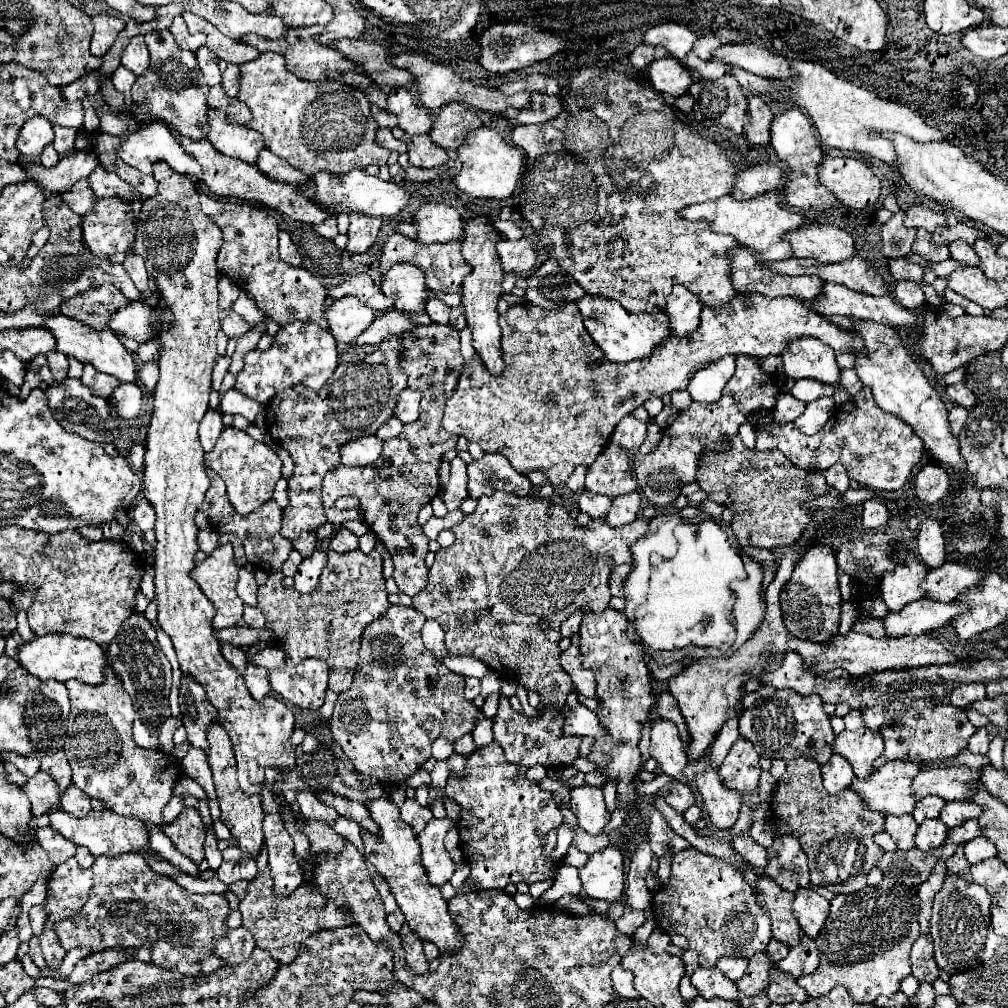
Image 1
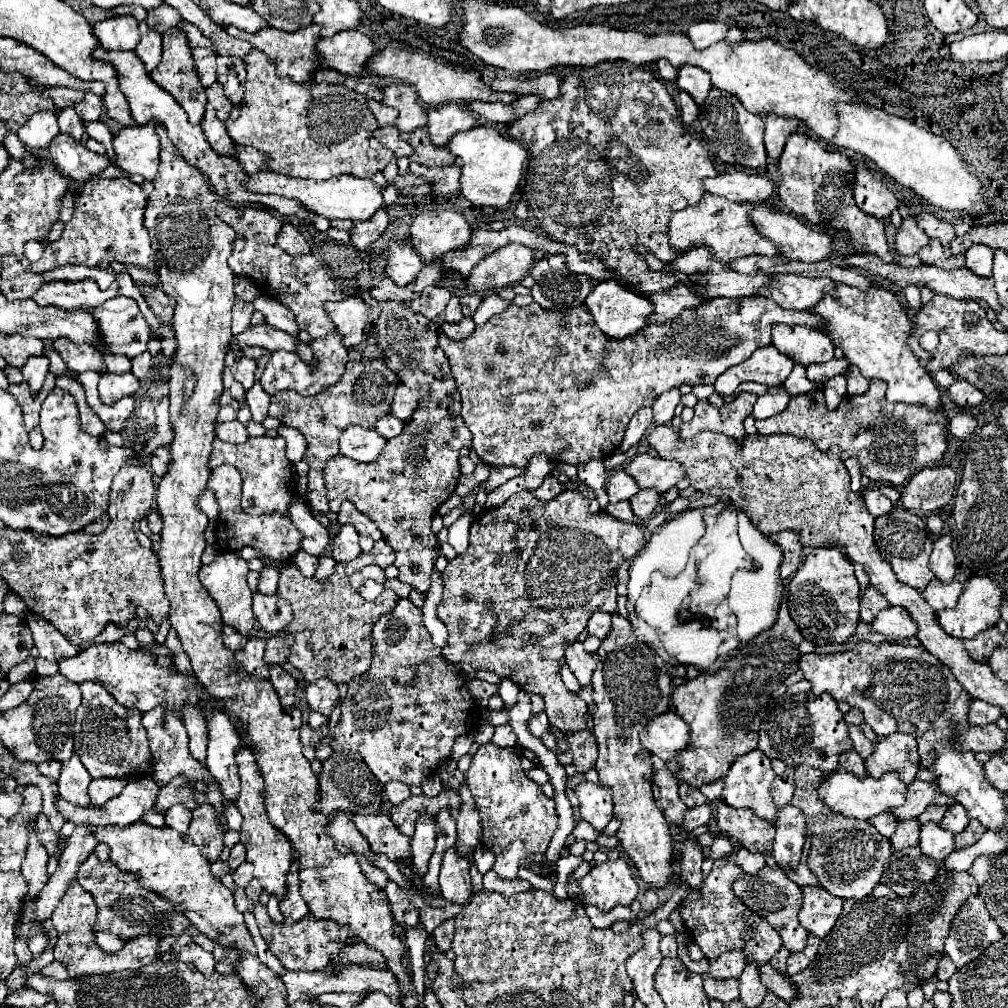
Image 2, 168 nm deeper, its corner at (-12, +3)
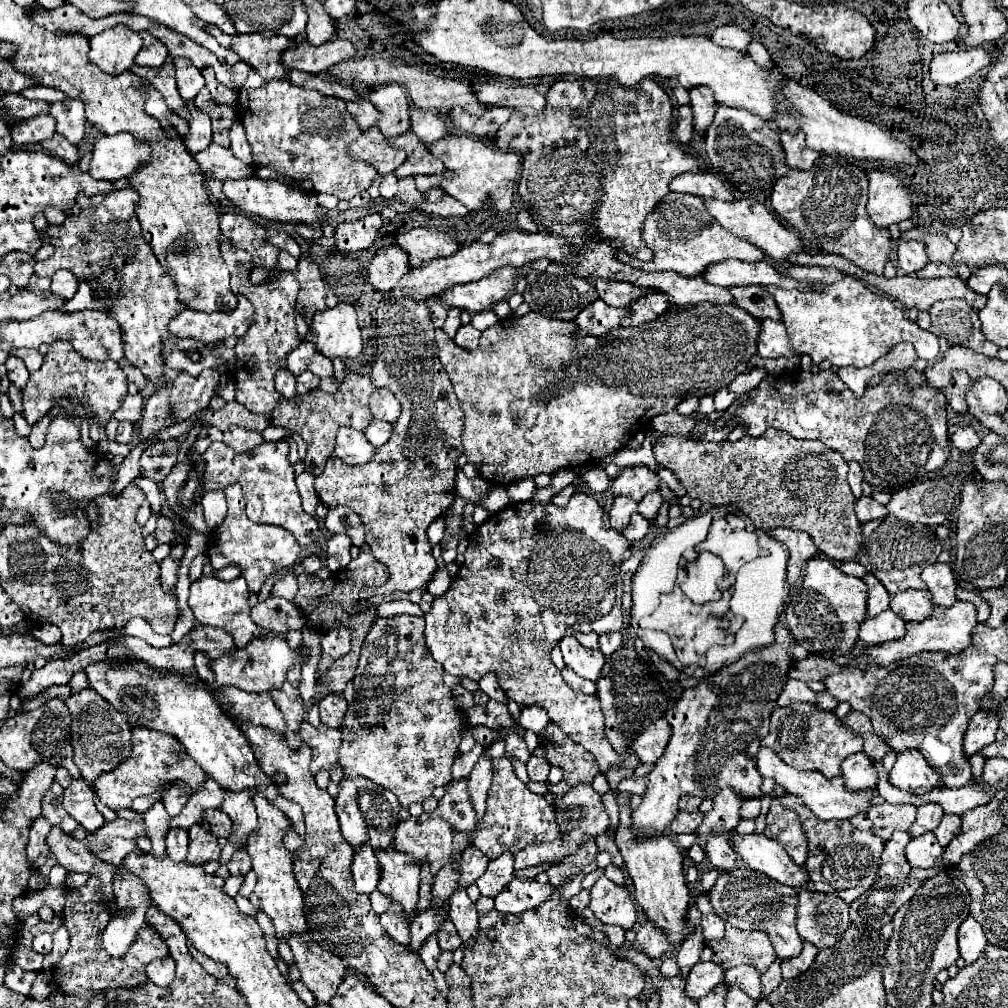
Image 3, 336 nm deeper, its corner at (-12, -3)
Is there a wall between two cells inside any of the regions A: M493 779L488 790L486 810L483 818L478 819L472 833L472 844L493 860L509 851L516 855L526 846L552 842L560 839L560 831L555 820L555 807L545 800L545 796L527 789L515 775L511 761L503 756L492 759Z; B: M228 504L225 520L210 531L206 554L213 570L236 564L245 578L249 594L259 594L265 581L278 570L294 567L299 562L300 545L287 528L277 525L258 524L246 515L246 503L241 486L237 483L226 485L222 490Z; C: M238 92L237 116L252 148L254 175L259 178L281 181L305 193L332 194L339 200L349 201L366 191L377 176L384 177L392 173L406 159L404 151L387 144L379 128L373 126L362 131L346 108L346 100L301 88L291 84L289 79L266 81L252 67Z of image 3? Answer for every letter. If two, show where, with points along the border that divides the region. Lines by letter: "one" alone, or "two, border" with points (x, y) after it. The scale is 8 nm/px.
A: one
B: one
C: two, border (362, 131), (348, 146), (347, 152), (353, 159), (368, 163), (378, 175)

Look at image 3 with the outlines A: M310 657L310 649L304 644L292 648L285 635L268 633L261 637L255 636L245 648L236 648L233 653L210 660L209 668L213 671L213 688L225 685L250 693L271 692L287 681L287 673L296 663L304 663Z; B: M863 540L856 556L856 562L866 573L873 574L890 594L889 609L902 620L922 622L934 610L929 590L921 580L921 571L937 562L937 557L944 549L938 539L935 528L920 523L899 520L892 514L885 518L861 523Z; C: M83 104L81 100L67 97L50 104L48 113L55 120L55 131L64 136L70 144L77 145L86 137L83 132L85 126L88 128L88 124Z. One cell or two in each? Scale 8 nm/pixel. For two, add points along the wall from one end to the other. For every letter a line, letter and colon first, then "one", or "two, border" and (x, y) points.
A: one
B: two, border (925, 589), (909, 588), (898, 591), (891, 596)
C: one

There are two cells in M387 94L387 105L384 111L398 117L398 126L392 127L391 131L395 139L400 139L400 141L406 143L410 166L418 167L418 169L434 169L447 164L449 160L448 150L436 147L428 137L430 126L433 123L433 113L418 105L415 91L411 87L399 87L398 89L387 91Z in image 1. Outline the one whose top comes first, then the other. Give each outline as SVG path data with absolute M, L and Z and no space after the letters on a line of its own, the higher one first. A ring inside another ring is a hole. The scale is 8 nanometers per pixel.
M399 87L387 91L387 105L384 111L398 117L398 128L407 135L429 134L433 113L421 108L411 87Z
M398 126L392 127L391 131L395 139L400 139L400 141L406 143L410 166L418 167L418 169L434 169L447 164L449 160L448 150L436 147L428 134L407 135Z

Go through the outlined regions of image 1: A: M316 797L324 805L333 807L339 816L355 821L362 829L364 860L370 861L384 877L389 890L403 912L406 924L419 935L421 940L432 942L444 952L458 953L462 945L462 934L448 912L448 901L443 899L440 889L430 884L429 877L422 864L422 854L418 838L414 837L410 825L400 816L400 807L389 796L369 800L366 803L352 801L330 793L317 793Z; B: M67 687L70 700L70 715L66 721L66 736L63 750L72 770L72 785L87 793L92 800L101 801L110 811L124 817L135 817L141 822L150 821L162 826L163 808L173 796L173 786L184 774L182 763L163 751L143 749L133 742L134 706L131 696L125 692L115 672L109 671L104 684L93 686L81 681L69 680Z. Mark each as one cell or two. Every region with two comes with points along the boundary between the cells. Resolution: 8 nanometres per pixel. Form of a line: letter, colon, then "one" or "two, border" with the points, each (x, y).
A: two, border (366, 803), (370, 817), (380, 830), (378, 835), (372, 835), (365, 830), (362, 831)
B: one

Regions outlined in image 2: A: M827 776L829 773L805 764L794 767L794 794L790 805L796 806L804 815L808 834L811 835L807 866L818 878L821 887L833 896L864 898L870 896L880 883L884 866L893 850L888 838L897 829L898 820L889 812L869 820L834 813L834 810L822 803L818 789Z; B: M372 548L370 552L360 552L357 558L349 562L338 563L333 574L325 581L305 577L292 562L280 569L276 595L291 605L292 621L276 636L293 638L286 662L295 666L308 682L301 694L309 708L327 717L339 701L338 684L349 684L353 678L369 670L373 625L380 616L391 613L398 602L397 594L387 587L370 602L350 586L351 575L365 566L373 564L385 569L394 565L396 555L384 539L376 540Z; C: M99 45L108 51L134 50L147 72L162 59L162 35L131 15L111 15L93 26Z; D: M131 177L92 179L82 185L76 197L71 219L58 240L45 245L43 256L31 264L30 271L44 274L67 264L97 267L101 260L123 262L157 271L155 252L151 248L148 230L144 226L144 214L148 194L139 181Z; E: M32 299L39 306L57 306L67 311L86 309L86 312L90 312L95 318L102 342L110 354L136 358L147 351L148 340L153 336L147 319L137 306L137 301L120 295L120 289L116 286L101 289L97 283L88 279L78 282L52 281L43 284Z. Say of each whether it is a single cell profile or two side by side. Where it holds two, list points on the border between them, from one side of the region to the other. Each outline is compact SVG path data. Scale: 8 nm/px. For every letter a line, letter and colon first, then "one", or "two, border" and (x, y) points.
A: two, border (869, 820), (877, 830), (887, 838)
B: two, border (308, 683), (319, 677), (328, 677), (337, 685)
C: two, border (140, 22), (137, 25), (139, 38), (134, 49)
D: one
E: two, border (119, 295), (106, 299), (97, 307), (86, 309)

